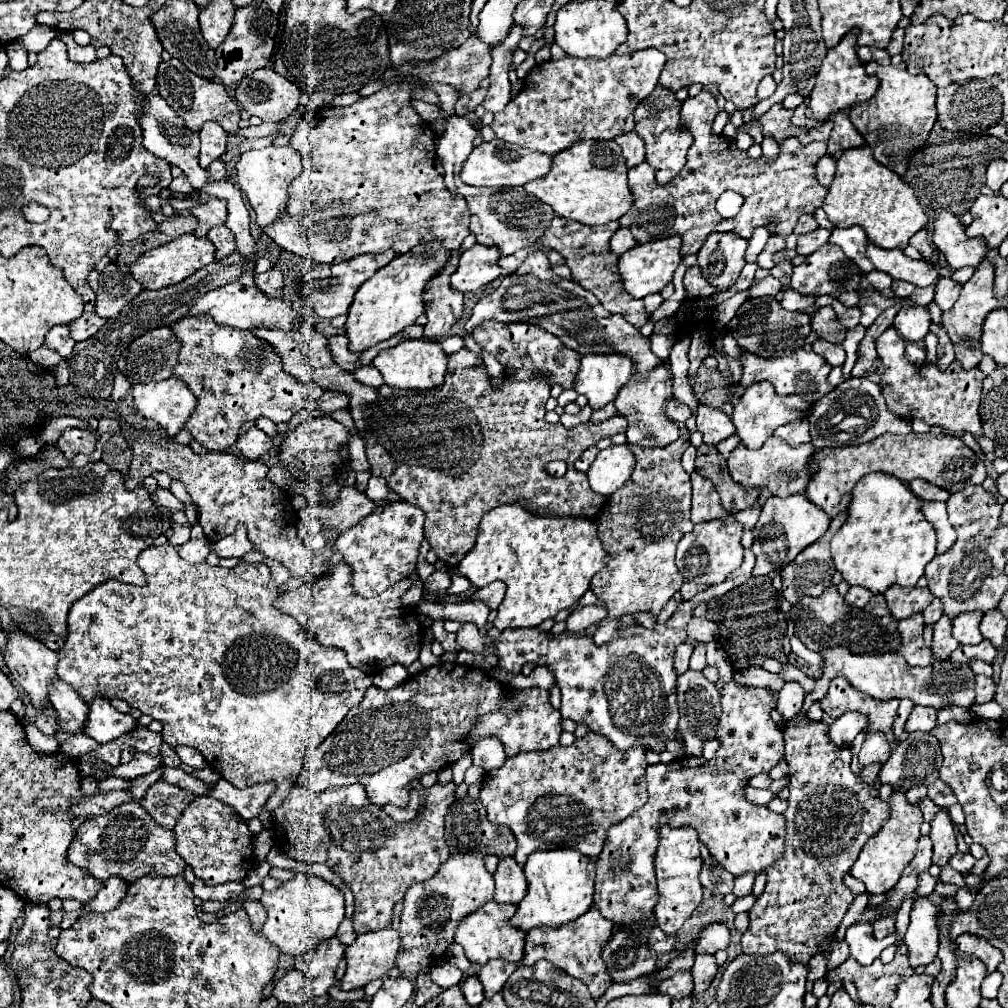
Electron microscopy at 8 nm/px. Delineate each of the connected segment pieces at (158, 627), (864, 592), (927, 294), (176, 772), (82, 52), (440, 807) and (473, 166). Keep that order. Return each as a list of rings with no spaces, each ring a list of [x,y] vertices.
[[[165,542],[161,546],[151,546],[143,550],[143,554],[137,558],[137,566],[145,572],[145,578],[147,578],[145,586],[139,588],[139,586],[117,582],[117,580],[107,580],[73,604],[73,608],[69,610],[69,620],[67,620],[69,636],[63,648],[59,650],[57,676],[63,682],[71,684],[85,702],[93,702],[95,698],[107,698],[107,700],[121,698],[131,708],[137,708],[143,714],[149,714],[153,720],[159,720],[163,724],[163,740],[169,746],[197,748],[207,760],[209,768],[221,774],[235,788],[255,786],[263,782],[273,782],[279,786],[285,780],[297,780],[297,776],[301,774],[305,754],[311,748],[317,748],[335,730],[335,726],[347,716],[347,712],[363,700],[363,692],[373,684],[371,676],[361,672],[359,668],[353,668],[347,662],[343,650],[321,646],[313,636],[303,632],[303,628],[293,616],[275,608],[279,590],[277,590],[275,580],[271,578],[269,568],[263,562],[249,564],[241,560],[235,568],[209,566],[205,560],[199,564],[191,564],[183,560],[169,542]]]
[[[851,586],[849,592],[845,594],[845,600],[851,604],[851,606],[857,606],[857,608],[863,608],[869,600],[871,600],[873,592],[869,592],[867,588],[863,586]]]
[[[935,284],[933,286],[925,286],[925,288],[915,288],[915,292],[911,294],[911,298],[921,304],[921,306],[927,306],[931,300],[933,300],[933,292],[935,292]]]
[[[159,766],[159,768],[163,770],[161,780],[165,780],[165,782],[169,782],[169,784],[175,784],[175,786],[179,786],[179,788],[185,788],[185,790],[189,790],[189,792],[195,792],[195,796],[203,796],[205,790],[209,788],[205,782],[193,778],[191,774],[183,772],[181,768],[169,768],[169,766]]]
[[[57,30],[57,38],[63,40],[69,48],[69,60],[75,60],[75,62],[93,62],[95,60],[95,52],[97,48],[87,44],[87,46],[81,46],[73,40],[73,32],[63,32],[63,30]]]
[[[455,782],[433,784],[431,788],[423,788],[425,806],[423,810],[409,822],[391,822],[381,820],[387,814],[383,810],[363,810],[369,804],[367,794],[363,794],[363,788],[359,784],[353,786],[341,786],[341,788],[329,788],[325,792],[311,792],[303,788],[301,784],[295,784],[289,792],[289,796],[283,800],[283,804],[275,810],[275,822],[273,822],[273,840],[281,852],[285,852],[289,858],[303,862],[303,864],[325,864],[335,874],[341,876],[341,880],[351,888],[355,896],[355,932],[363,934],[369,930],[381,930],[391,926],[393,920],[393,906],[405,898],[407,888],[415,882],[429,880],[439,864],[447,860],[449,846],[443,836],[443,820],[447,814],[449,804],[455,800]]]
[[[493,138],[491,142],[481,142],[477,148],[473,148],[473,152],[463,162],[461,180],[471,186],[523,186],[527,180],[533,180],[535,176],[543,176],[549,166],[551,166],[551,156],[525,150],[501,138]]]

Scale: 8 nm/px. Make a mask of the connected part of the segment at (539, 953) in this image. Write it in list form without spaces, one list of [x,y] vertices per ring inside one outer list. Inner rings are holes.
[[[591,908],[579,920],[575,920],[575,924],[567,924],[567,928],[559,928],[559,932],[539,932],[539,928],[535,928],[535,930],[527,932],[527,936],[525,936],[525,952],[523,952],[521,964],[531,966],[537,960],[545,958],[553,966],[563,968],[567,974],[585,982],[591,996],[597,1000],[611,984],[611,978],[607,976],[607,968],[601,960],[601,950],[607,944],[607,940],[609,940],[607,932],[611,932],[613,926],[615,924],[605,920],[597,908]]]

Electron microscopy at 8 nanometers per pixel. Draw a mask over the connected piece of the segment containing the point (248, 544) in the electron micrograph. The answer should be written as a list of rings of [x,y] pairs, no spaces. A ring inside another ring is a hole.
[[[237,528],[235,534],[217,540],[217,542],[211,546],[211,550],[215,550],[221,558],[231,558],[231,556],[233,556],[233,558],[241,558],[243,554],[253,552],[255,546],[253,546],[253,542],[247,538],[247,532],[245,532],[243,528]]]

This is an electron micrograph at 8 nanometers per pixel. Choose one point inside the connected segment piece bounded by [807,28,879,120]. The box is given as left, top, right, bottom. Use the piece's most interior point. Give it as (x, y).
(841, 81)

